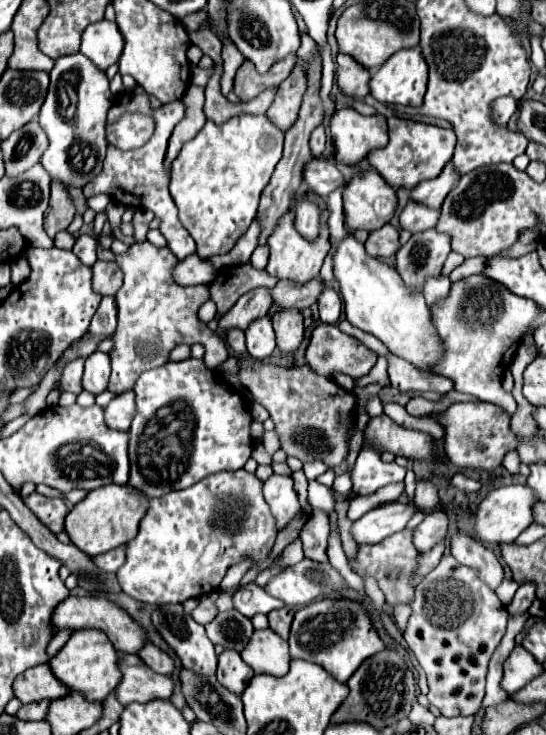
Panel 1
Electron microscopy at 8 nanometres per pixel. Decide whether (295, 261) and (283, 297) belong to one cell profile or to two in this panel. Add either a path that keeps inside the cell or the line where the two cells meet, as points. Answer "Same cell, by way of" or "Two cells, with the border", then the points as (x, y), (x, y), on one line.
Two cells, with the border (279, 279), (294, 281), (297, 282), (297, 285), (304, 285), (306, 282), (312, 281), (314, 278), (319, 277)

